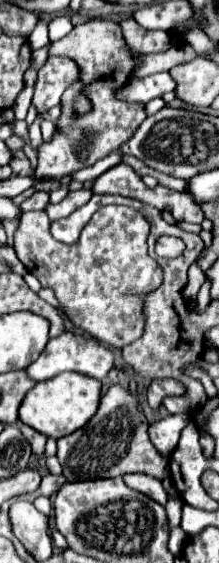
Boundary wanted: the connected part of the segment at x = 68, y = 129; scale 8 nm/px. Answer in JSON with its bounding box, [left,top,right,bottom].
[36,19,146,181]

